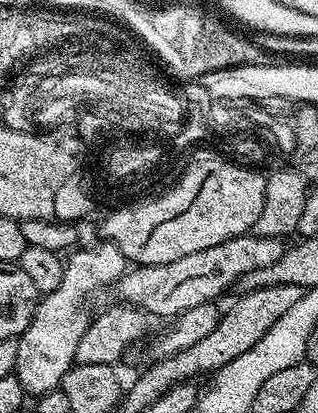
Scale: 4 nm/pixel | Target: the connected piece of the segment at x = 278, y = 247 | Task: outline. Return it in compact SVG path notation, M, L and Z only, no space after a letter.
M252 232L241 234L231 240L223 240L215 248L203 248L203 252L191 252L191 256L183 256L183 260L171 260L171 264L155 264L154 266L134 265L126 269L125 275L115 284L115 291L122 303L140 306L146 314L172 320L187 308L195 308L195 304L212 302L220 299L220 294L230 286L236 287L237 281L247 272L255 272L259 268L267 268L267 264L275 264L279 256L287 249L286 243L279 238L260 238Z

